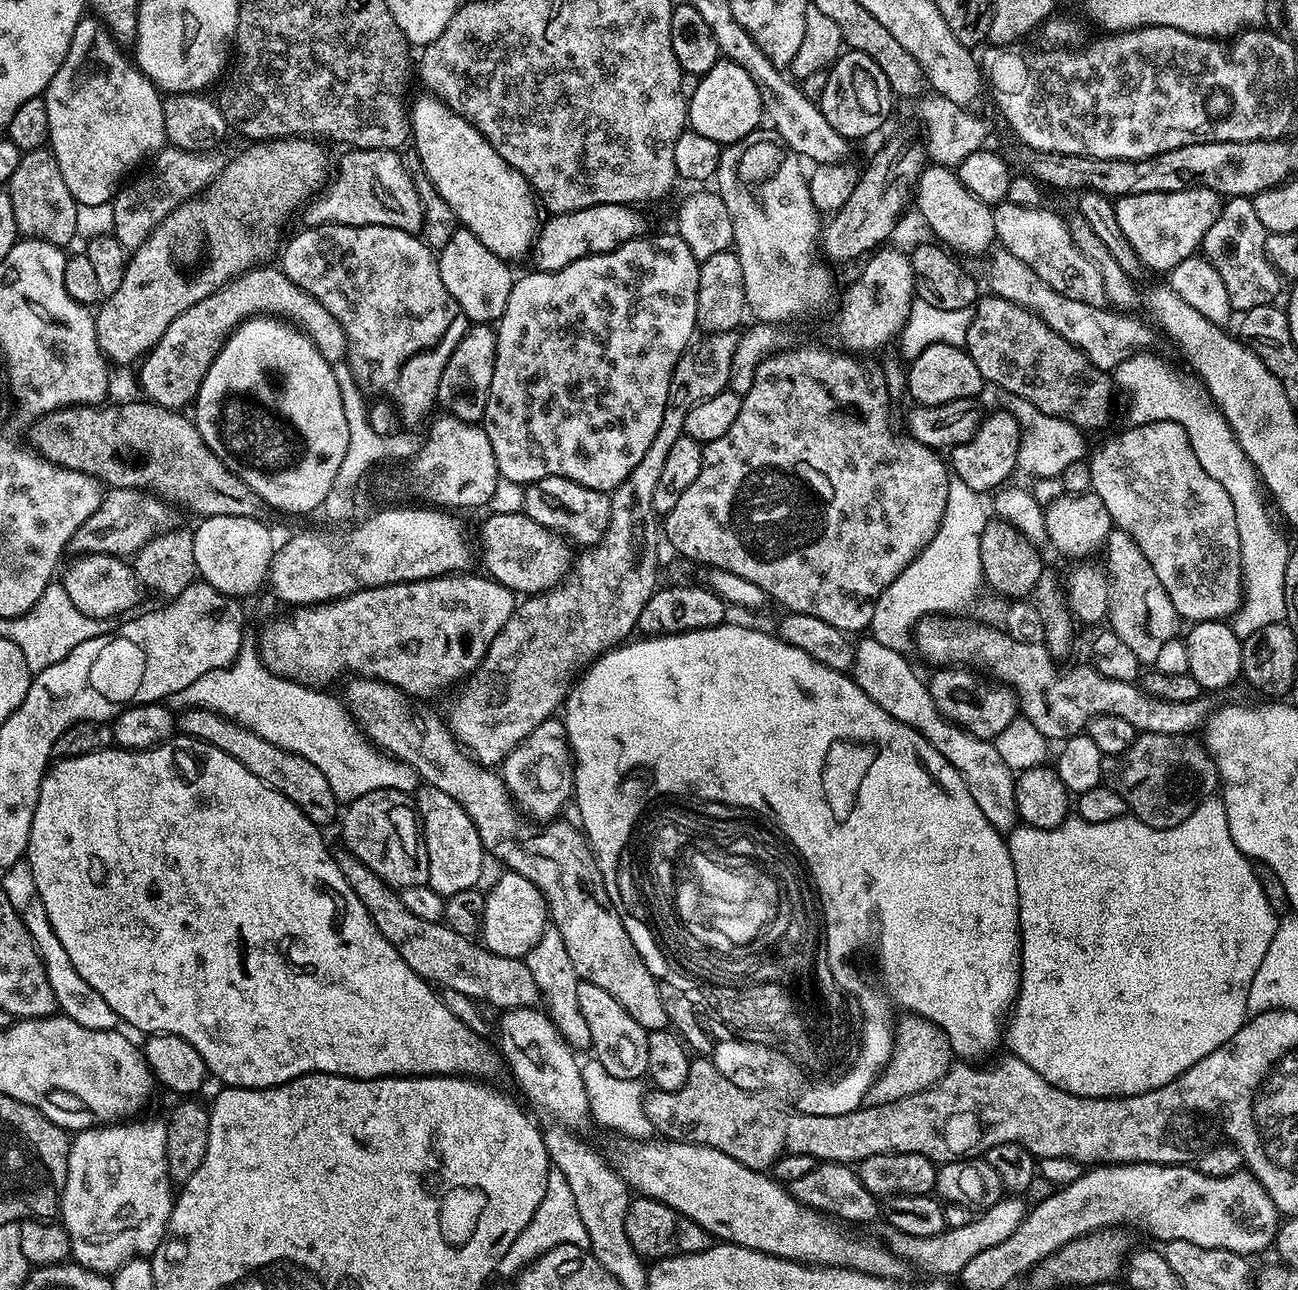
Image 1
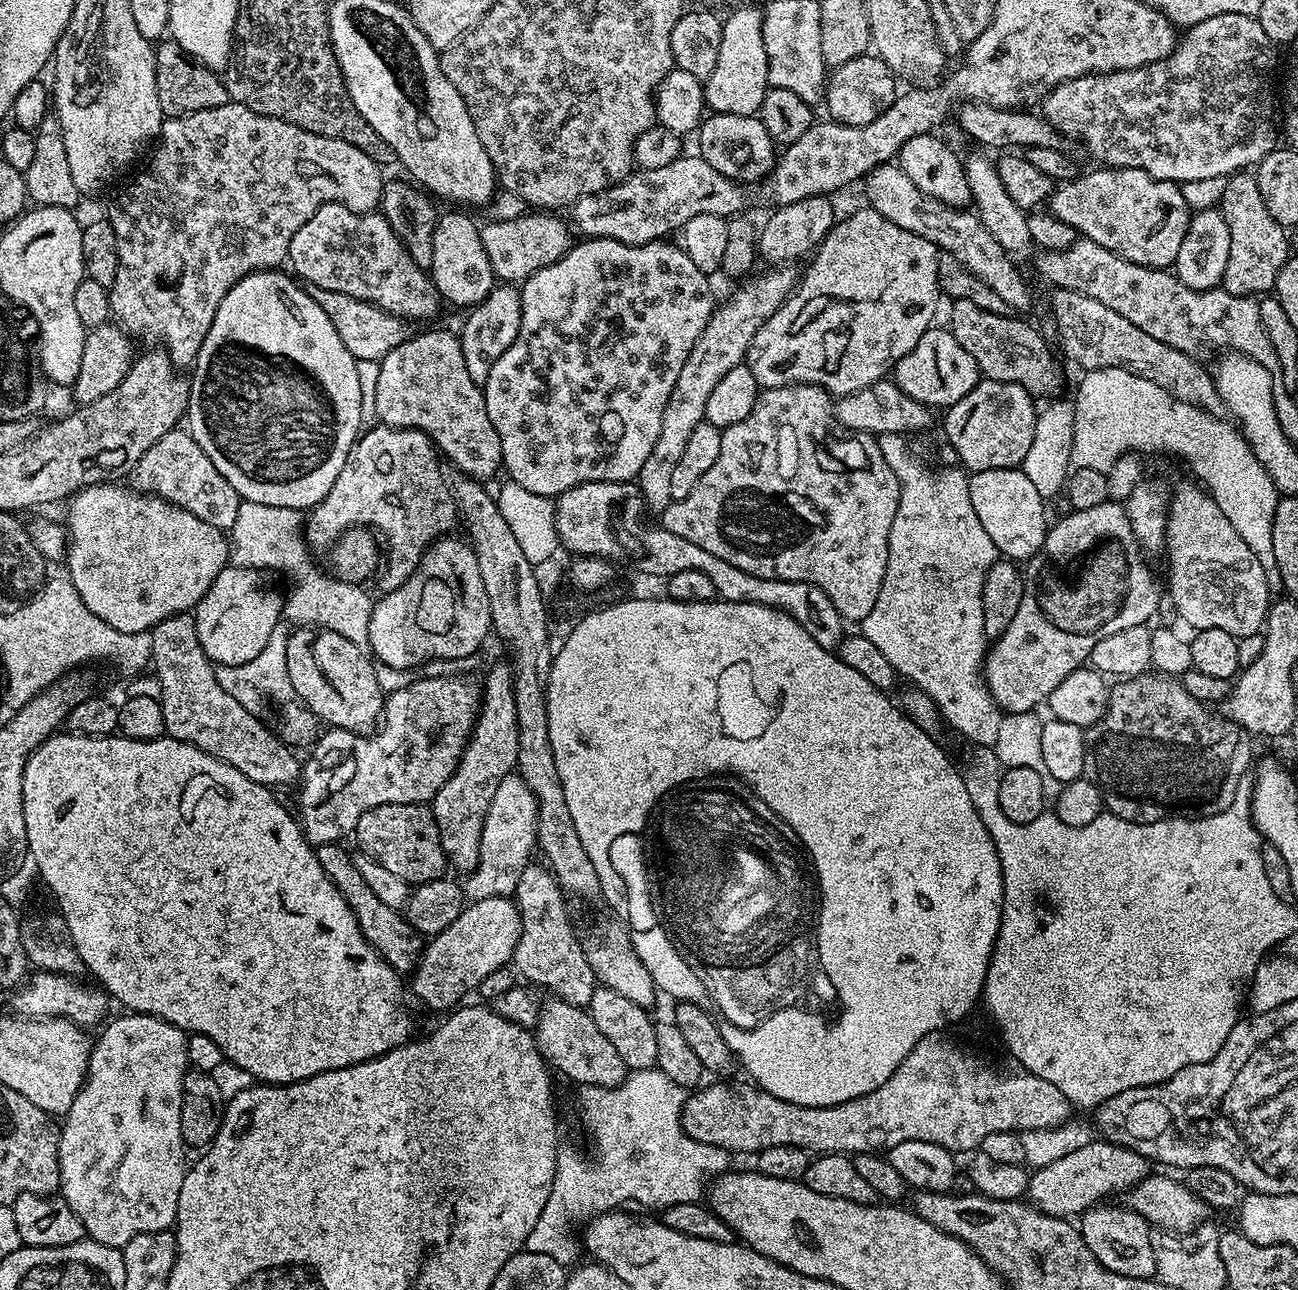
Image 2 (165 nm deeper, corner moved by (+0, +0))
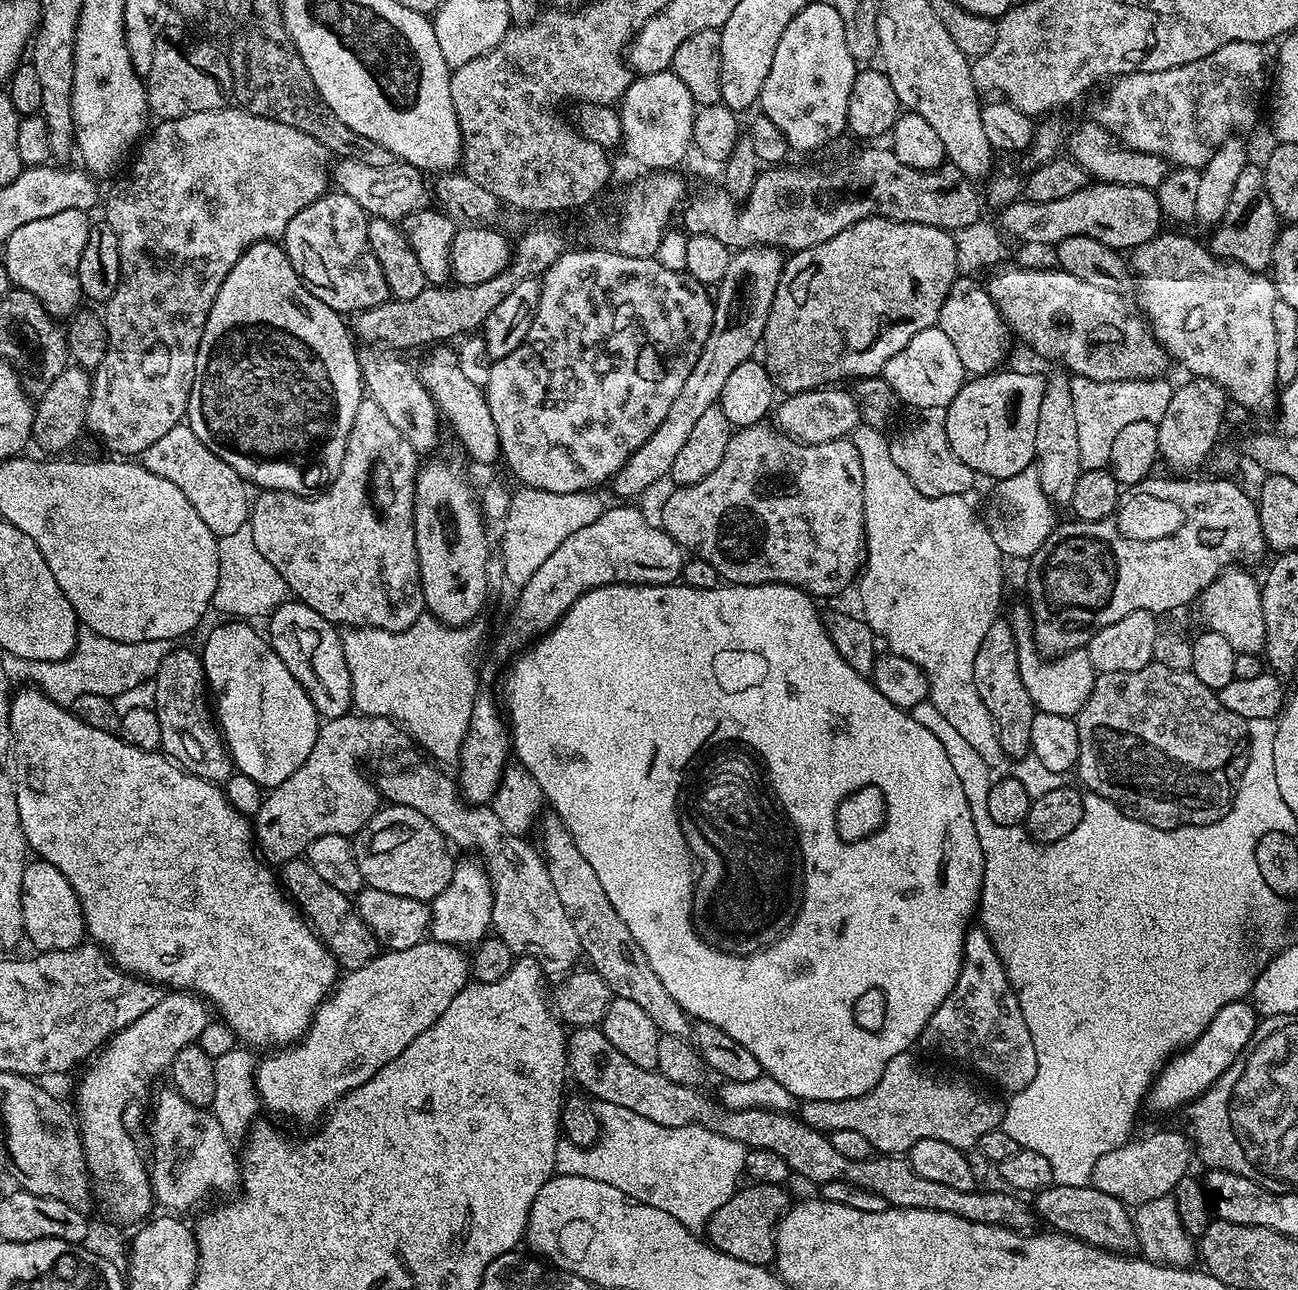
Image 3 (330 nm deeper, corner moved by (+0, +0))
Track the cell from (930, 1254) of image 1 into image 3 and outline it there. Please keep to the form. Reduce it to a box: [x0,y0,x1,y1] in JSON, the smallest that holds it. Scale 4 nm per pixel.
[1091,1131,1194,1206]

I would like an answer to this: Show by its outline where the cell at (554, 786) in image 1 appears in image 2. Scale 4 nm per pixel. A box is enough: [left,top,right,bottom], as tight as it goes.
[462,774,536,901]

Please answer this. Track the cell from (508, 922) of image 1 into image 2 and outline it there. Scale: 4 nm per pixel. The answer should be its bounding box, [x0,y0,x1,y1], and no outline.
[410,897,520,1010]

